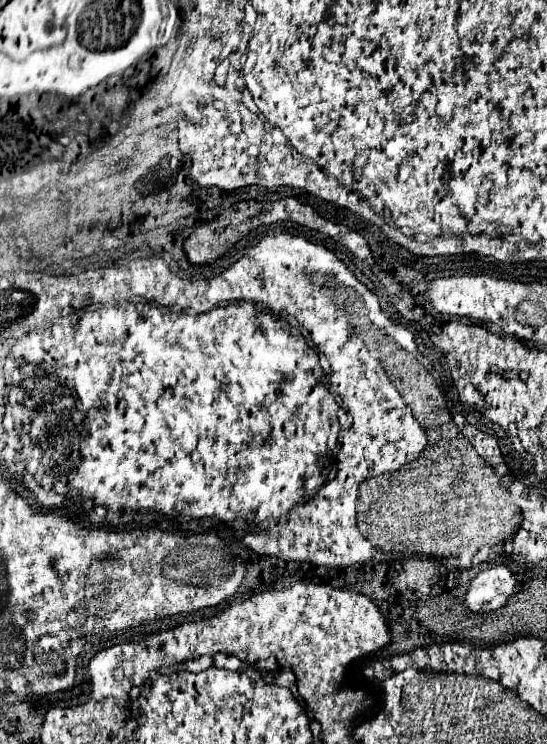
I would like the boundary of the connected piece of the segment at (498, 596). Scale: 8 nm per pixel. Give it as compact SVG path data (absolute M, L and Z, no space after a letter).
M491 566L481 570L469 584L465 606L473 608L473 612L487 612L497 610L509 598L515 588L515 578L509 568L505 566Z

